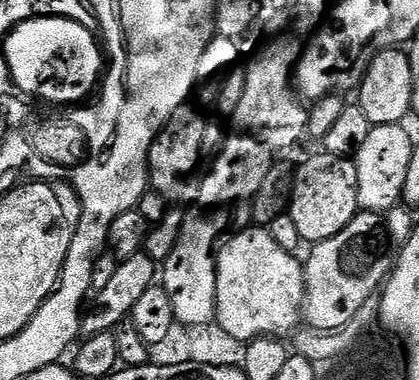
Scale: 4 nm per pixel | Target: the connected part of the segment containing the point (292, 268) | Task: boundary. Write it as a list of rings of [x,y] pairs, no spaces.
[[[259,225],[236,230],[226,242],[215,256],[218,327],[240,341],[290,336],[300,326],[305,311],[304,264],[300,260],[298,263],[295,255],[285,253],[273,241],[270,230]]]

